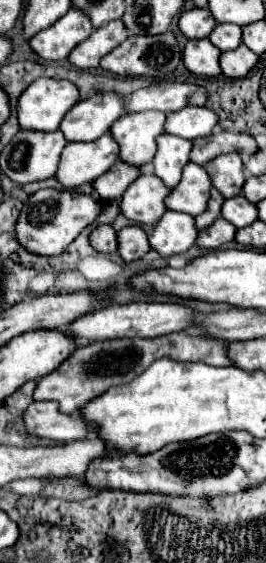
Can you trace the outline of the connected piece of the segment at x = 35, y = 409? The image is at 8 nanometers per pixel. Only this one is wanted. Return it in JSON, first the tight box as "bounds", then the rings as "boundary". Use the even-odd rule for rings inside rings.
{"bounds":[23,401,97,443],"boundary":[[[35,401],[23,413],[27,431],[37,437],[53,439],[59,443],[69,443],[75,439],[85,439],[89,433],[97,431],[97,425],[83,421],[79,415],[65,415],[59,411],[57,401]]]}

